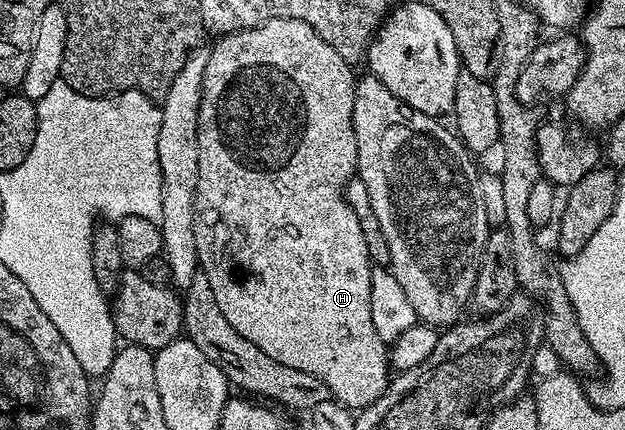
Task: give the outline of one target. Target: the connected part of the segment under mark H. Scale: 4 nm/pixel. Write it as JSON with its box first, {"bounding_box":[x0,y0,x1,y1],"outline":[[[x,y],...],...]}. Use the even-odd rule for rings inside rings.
{"bounding_box":[194,17,392,411],"outline":[[[273,17],[266,20],[264,24],[257,25],[256,28],[242,29],[240,32],[223,34],[218,43],[212,45],[209,50],[209,59],[204,75],[202,76],[202,98],[200,99],[200,111],[198,112],[198,142],[200,143],[200,179],[196,179],[196,203],[194,204],[194,230],[196,231],[196,247],[198,248],[199,268],[203,270],[212,287],[212,295],[216,295],[216,303],[220,303],[220,311],[224,311],[224,319],[248,339],[248,343],[256,343],[264,355],[276,359],[276,363],[284,363],[284,367],[296,367],[300,371],[308,371],[308,375],[316,375],[328,387],[331,398],[339,401],[351,411],[361,411],[368,408],[373,401],[380,399],[380,395],[386,389],[392,380],[392,366],[388,356],[387,342],[376,335],[376,326],[372,323],[372,262],[368,243],[364,243],[364,231],[360,227],[360,219],[348,207],[346,194],[344,192],[346,185],[355,176],[358,168],[358,156],[356,155],[356,135],[352,127],[352,113],[355,107],[355,87],[356,73],[353,73],[353,66],[346,61],[342,55],[331,44],[325,43],[324,39],[314,28],[308,26],[303,20],[292,19],[291,17]]]}

